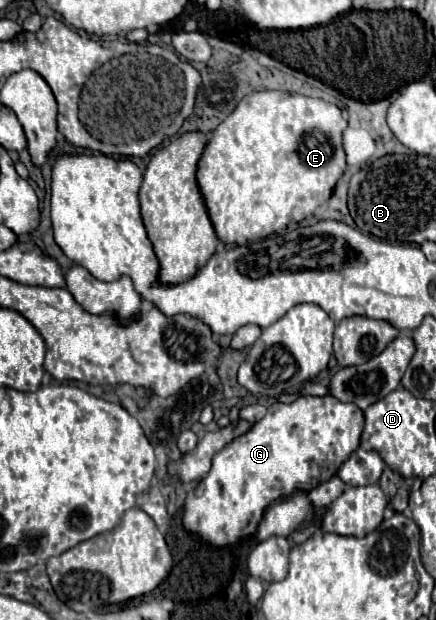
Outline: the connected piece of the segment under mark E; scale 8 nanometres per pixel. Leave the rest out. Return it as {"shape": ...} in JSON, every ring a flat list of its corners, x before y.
{"shape":[[282,90,248,94,248,98,244,98,214,130,214,138,210,138,198,162,198,186,204,194,218,238,226,244,244,244,256,238,266,238,280,228,286,228,292,220,300,222,306,216,312,216,316,208,326,204,338,178,346,170,346,152,342,146,346,128,348,122,342,116,342,110,326,100]]}

